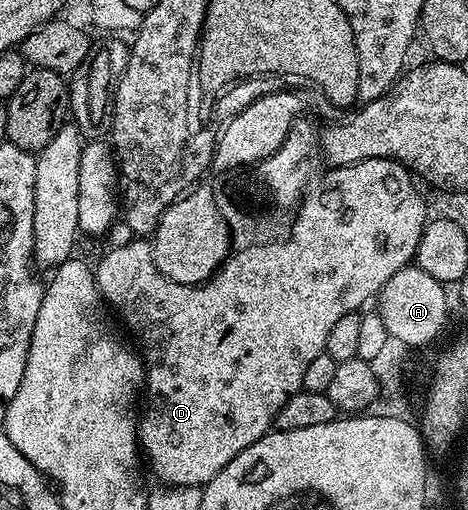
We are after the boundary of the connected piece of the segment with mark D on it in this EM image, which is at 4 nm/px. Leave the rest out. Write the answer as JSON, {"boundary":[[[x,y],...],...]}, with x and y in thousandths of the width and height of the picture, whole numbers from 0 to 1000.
{"boundary":[[[778,312],[754,325],[756,349],[750,361],[756,367],[756,396],[746,400],[748,406],[756,404],[756,414],[765,414],[765,422],[748,414],[748,429],[714,429],[714,437],[705,437],[705,461],[714,461],[714,445],[722,445],[722,484],[705,484],[705,492],[637,492],[637,476],[620,476],[603,484],[549,484],[549,490],[519,482],[515,492],[502,490],[494,498],[442,555],[423,555],[417,563],[385,559],[350,543],[329,518],[323,478],[303,465],[288,465],[274,480],[235,484],[229,500],[212,512],[209,524],[205,516],[209,571],[218,576],[220,588],[261,616],[263,629],[286,647],[288,661],[303,671],[299,688],[312,718],[308,775],[321,780],[321,792],[314,794],[312,808],[301,808],[299,814],[295,865],[310,898],[312,892],[321,898],[323,920],[346,937],[342,941],[348,949],[365,955],[429,957],[449,947],[453,935],[462,935],[462,927],[470,927],[470,920],[479,920],[479,912],[496,904],[496,896],[530,880],[530,873],[556,865],[556,857],[564,857],[585,837],[585,820],[594,804],[626,775],[645,765],[658,714],[694,690],[701,653],[709,653],[718,629],[726,629],[726,622],[754,618],[767,606],[780,604],[784,600],[780,594],[788,586],[793,592],[808,578],[829,547],[850,529],[870,524],[887,506],[900,457],[915,435],[915,420],[910,422],[910,398],[902,392],[900,378],[885,369],[887,353],[878,337],[842,312]]]}

